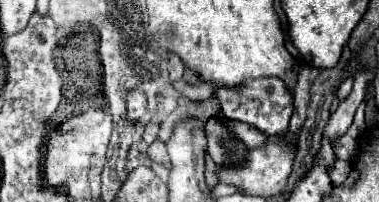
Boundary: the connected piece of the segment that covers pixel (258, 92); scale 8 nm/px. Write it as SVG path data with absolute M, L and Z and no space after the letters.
M267 77L267 79L255 79L255 81L245 81L243 85L239 85L237 89L213 89L213 85L207 83L199 83L199 85L189 85L183 79L173 83L176 91L184 97L191 97L195 101L201 99L209 99L215 97L223 109L223 113L229 119L235 121L243 121L249 123L253 127L257 127L259 131L267 133L267 135L277 135L277 133L285 133L289 127L289 119L293 113L293 95L287 91L287 87L283 85L283 81L277 81L275 77Z

